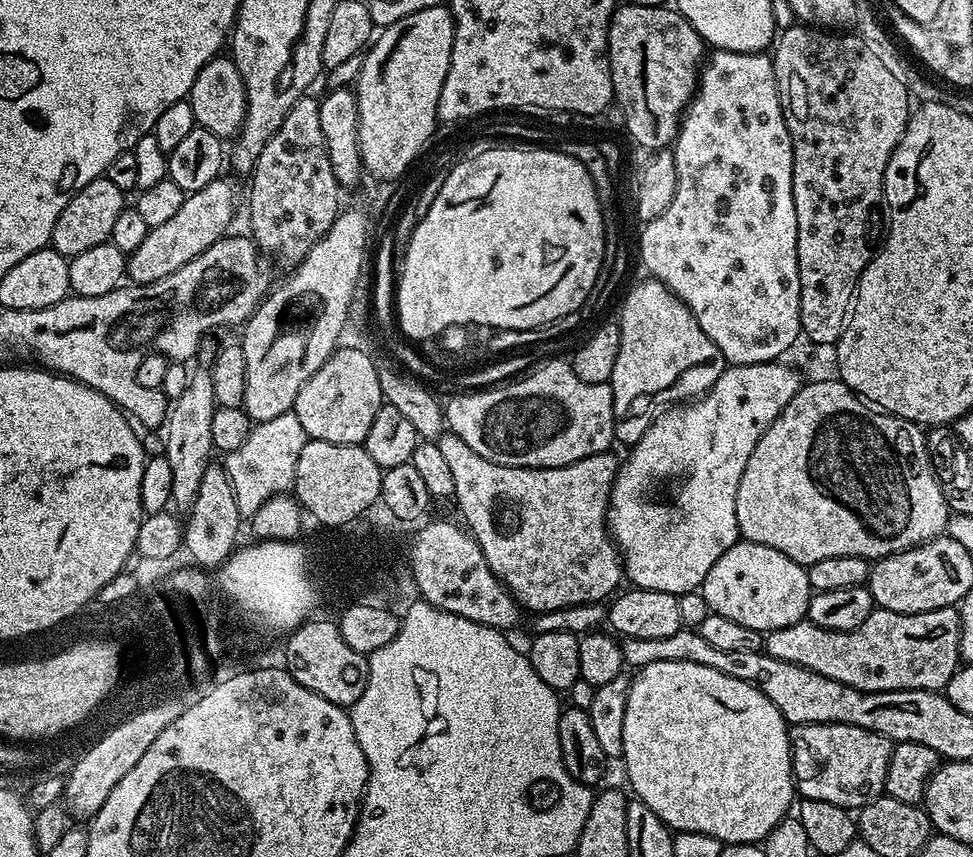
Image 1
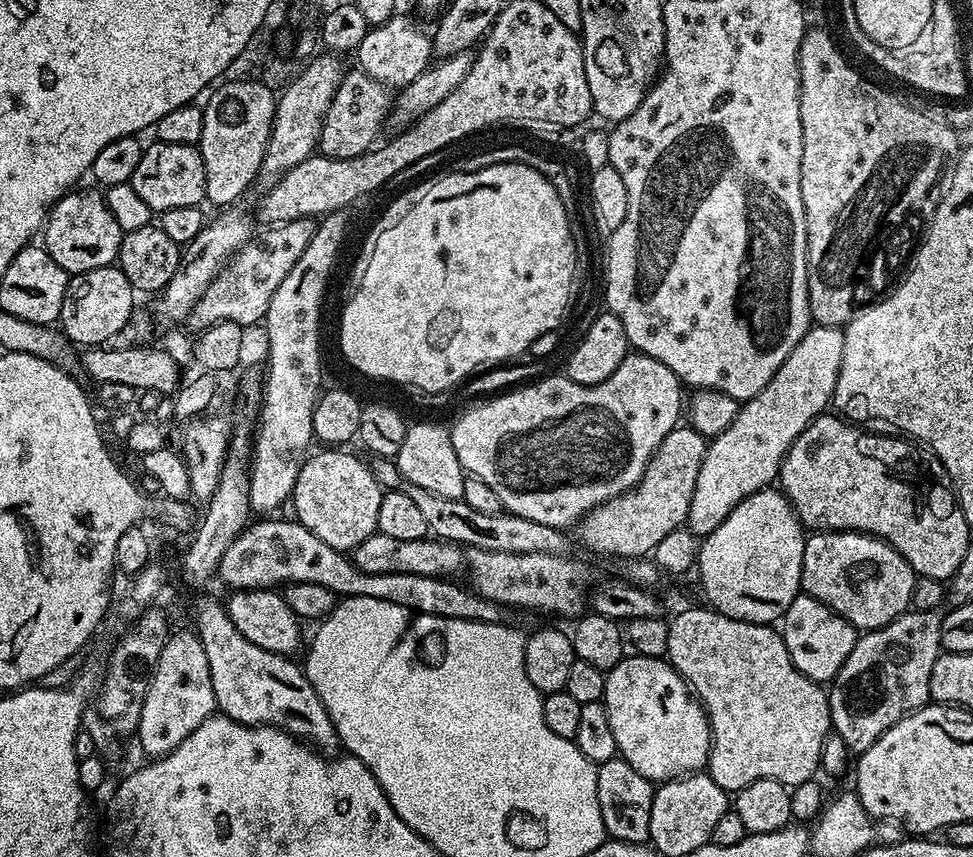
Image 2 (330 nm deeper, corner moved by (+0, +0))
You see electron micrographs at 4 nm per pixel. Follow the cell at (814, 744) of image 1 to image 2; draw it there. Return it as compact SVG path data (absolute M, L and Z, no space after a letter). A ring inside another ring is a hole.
M703 607L688 608L685 612L680 612L676 617L671 617L668 620L670 642L668 643L666 659L676 669L677 674L688 683L688 687L692 689L700 703L704 705L705 712L708 713L708 725L712 731L712 745L710 746L710 754L708 755L706 765L708 775L711 776L714 782L718 782L718 786L722 786L724 792L729 794L741 792L743 788L750 786L750 782L755 780L777 780L788 785L789 789L793 789L802 782L813 779L821 771L820 759L822 758L824 743L833 731L831 708L828 705L829 693L817 681L806 678L806 674L802 674L797 670L790 658L790 654L786 650L786 642L783 635L777 629L775 632L775 627L767 624L742 622L729 616L723 616L721 612L715 611L711 607Z

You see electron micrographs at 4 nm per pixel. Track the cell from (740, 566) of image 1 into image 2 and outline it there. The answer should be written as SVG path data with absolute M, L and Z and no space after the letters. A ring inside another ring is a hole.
M769 486L763 488L761 492L750 494L742 502L738 502L734 510L730 510L726 522L722 522L718 530L703 537L698 557L699 587L704 588L705 594L708 595L707 603L723 616L742 622L771 625L779 621L790 606L790 602L794 602L794 598L802 592L800 575L805 539L806 529L796 517L792 503L788 501L783 491Z

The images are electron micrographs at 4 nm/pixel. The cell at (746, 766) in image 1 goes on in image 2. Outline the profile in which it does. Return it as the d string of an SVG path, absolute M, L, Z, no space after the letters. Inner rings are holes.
M625 655L606 674L602 703L614 729L619 759L630 762L642 778L653 782L675 780L707 765L712 745L708 713L667 659Z

